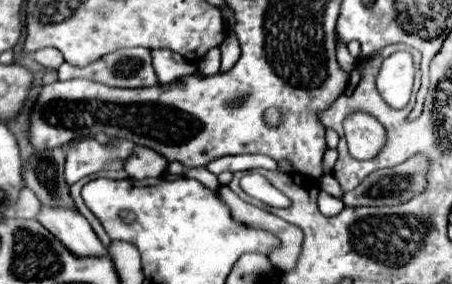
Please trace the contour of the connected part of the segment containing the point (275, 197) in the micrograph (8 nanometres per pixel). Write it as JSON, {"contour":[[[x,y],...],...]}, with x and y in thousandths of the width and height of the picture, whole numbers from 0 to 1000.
{"contour":[[[591,641],[591,662],[573,655],[573,648],[569,655],[551,648],[551,655],[533,655],[533,662],[538,662],[542,683],[577,704],[591,725],[604,725],[604,732],[635,732],[639,725],[639,697],[631,683],[622,683],[622,676],[608,676],[604,655],[595,655],[595,641]]]}

